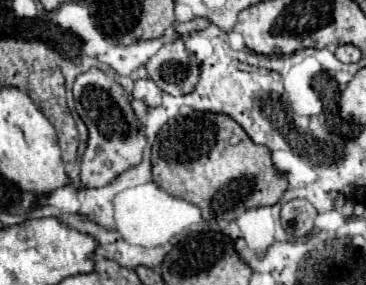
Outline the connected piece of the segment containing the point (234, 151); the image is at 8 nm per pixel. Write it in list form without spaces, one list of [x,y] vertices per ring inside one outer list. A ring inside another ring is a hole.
[[[188,110],[178,114],[170,120],[164,130],[158,134],[152,146],[152,168],[154,168],[154,182],[160,184],[170,194],[178,194],[188,202],[194,202],[202,208],[202,216],[206,220],[236,220],[240,212],[252,206],[272,206],[280,202],[282,194],[288,188],[286,176],[282,176],[270,158],[270,150],[262,144],[250,140],[244,128],[230,118],[228,114],[214,114],[214,112],[196,112]]]

